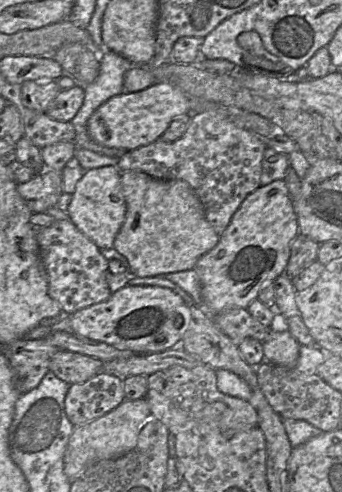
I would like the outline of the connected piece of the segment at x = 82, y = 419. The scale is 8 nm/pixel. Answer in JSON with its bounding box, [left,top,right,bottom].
[65,371,125,426]

